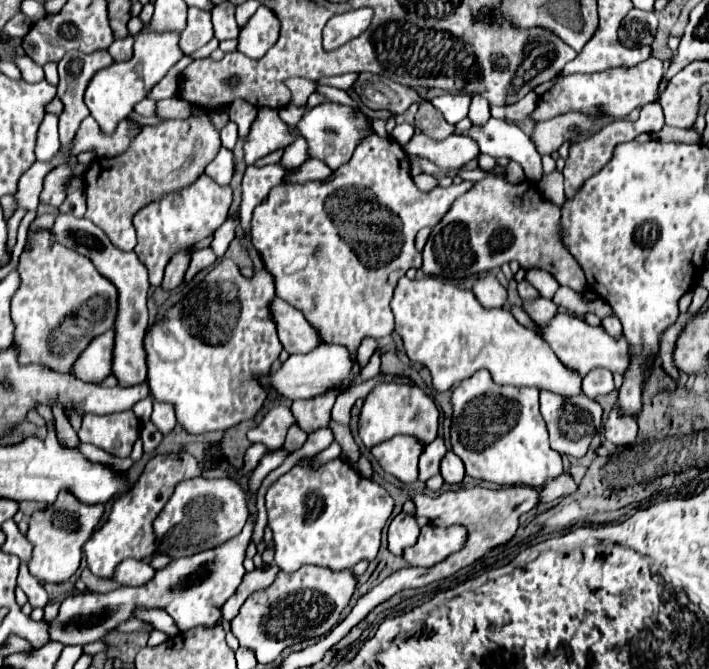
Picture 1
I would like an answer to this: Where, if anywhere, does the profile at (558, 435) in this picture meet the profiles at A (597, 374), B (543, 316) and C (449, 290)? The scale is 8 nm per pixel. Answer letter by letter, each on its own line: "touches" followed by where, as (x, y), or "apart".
A: touches (587, 396)
B: apart
C: touches (559, 393)

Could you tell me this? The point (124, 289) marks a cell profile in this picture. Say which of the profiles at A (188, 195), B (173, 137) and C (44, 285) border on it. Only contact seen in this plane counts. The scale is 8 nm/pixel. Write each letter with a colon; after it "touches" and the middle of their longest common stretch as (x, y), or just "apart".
A: touches (142, 265)
B: touches (107, 236)
C: touches (93, 266)

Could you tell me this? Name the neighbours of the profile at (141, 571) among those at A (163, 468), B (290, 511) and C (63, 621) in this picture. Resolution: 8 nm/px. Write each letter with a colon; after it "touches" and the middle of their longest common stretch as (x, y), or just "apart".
A: touches (125, 559)
B: apart
C: touches (139, 585)

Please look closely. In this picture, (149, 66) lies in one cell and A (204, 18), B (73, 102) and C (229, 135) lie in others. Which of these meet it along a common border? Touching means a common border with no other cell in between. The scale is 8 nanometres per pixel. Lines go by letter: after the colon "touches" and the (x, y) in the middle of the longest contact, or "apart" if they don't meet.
A: touches (180, 46)
B: touches (88, 83)
C: apart

